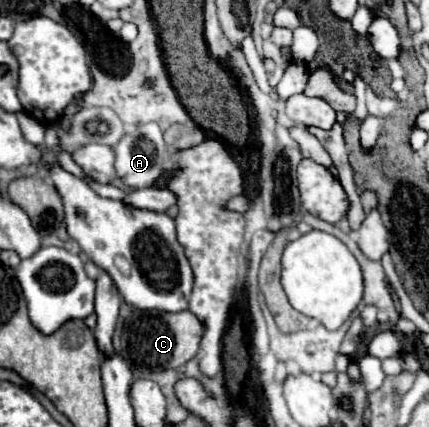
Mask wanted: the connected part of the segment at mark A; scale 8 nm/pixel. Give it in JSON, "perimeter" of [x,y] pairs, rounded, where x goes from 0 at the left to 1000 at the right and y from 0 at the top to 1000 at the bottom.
{"perimeter":[[[364,288],[322,293],[322,302],[303,316],[289,316],[270,340],[270,405],[303,443],[340,443],[364,429],[364,419],[382,400],[382,382],[392,368],[387,335],[378,326],[378,307]]]}

